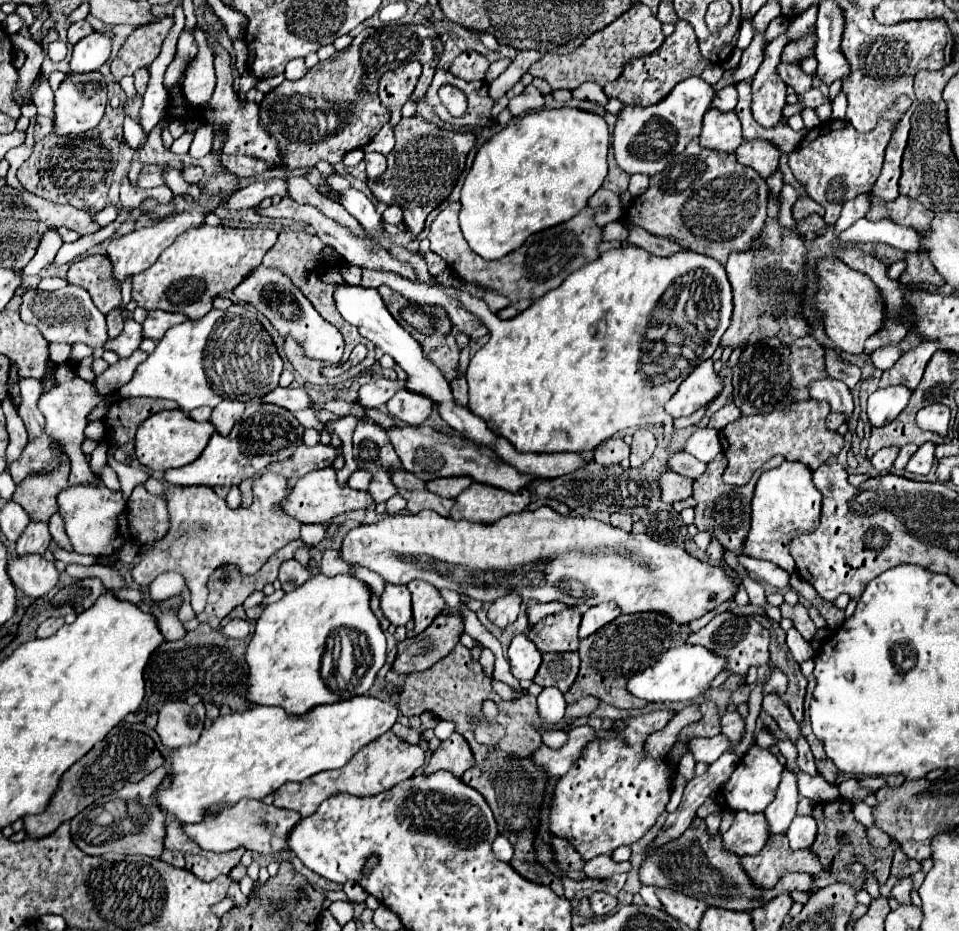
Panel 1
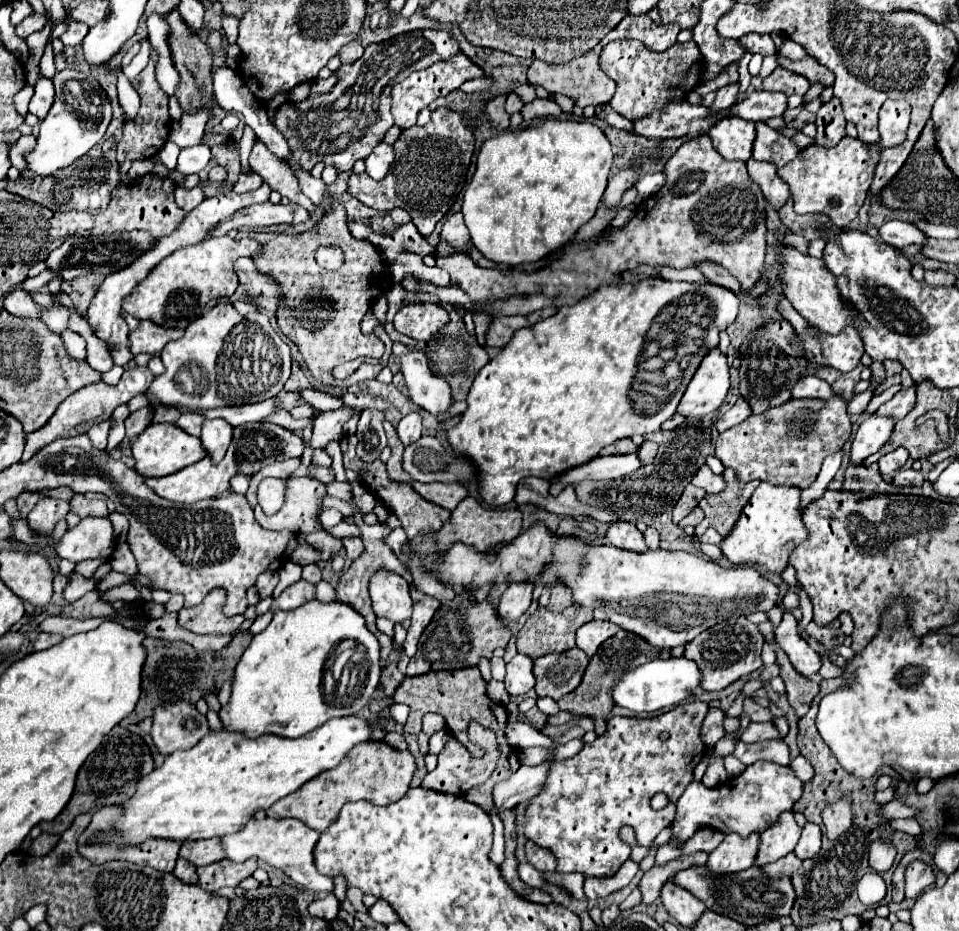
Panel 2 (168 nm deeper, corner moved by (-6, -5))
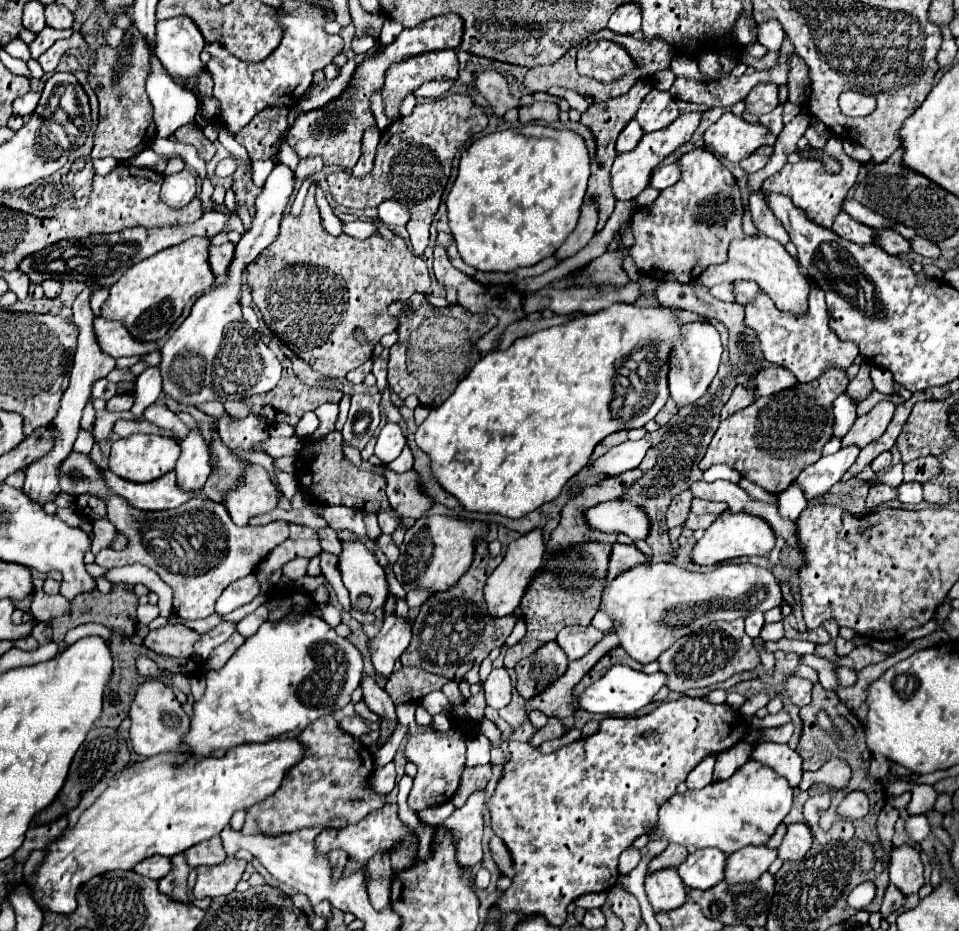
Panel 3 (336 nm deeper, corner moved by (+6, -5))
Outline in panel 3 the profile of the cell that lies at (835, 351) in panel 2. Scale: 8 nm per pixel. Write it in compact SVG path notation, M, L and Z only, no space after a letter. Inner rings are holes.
M812 283L808 295L808 311L806 315L792 315L776 309L774 301L764 293L758 291L756 297L744 305L744 325L756 331L760 341L762 355L768 363L780 365L794 373L800 383L808 383L816 379L824 369L838 367L848 369L858 355L858 347L852 341L842 341L828 325L828 309L824 303L824 291Z

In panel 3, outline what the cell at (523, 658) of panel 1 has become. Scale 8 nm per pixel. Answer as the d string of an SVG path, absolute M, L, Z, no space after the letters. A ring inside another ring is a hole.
M504 667L494 669L488 675L488 679L484 681L484 693L486 693L486 705L490 705L492 709L502 709L510 703L512 681Z

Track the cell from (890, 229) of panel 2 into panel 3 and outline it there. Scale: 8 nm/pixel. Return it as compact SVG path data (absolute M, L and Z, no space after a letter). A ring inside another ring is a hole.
M840 211L836 215L836 219L834 219L834 223L832 223L830 229L834 229L834 233L838 237L842 237L846 241L852 241L852 243L864 245L864 243L872 243L874 241L874 229L872 227L866 227L866 225L862 225L858 221L854 221L844 211Z

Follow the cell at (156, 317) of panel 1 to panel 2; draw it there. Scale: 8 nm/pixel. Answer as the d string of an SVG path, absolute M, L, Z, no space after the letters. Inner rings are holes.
M142 321L136 331L130 331L130 351L132 355L136 353L158 355L164 349L166 341L178 339L180 335L184 335L182 329L166 329L152 321Z

